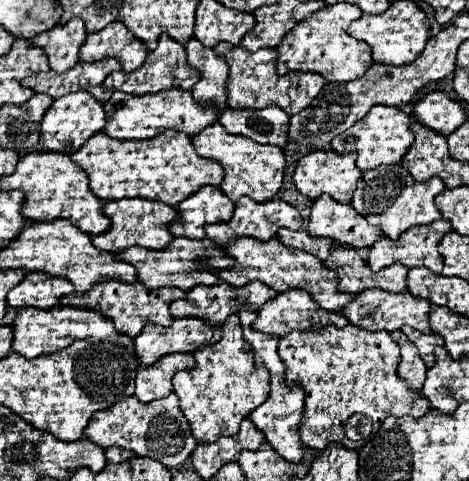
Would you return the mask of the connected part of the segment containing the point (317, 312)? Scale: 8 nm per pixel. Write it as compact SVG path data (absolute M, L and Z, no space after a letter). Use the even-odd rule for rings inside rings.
M291 288L263 304L257 320L253 322L253 328L265 334L283 336L289 334L291 330L305 330L313 324L315 326L335 324L343 328L347 326L347 318L337 312L321 308L311 298L311 294L305 294L299 288Z

